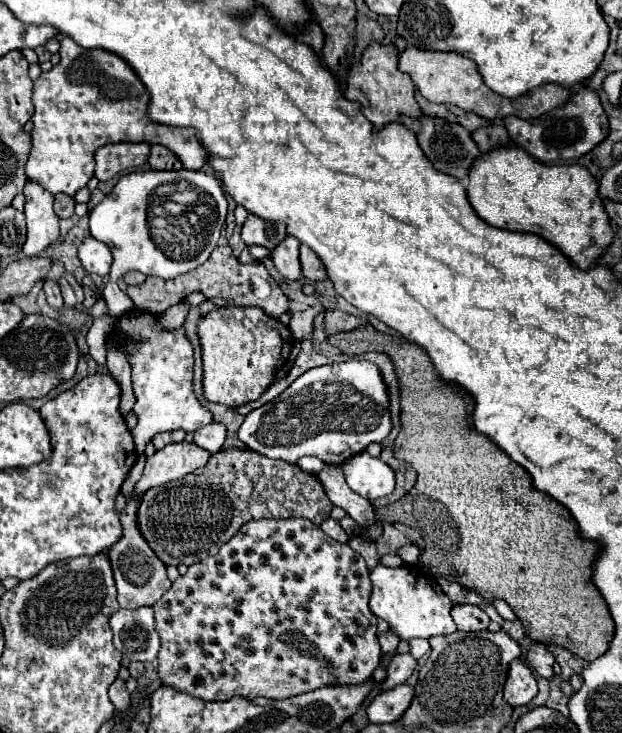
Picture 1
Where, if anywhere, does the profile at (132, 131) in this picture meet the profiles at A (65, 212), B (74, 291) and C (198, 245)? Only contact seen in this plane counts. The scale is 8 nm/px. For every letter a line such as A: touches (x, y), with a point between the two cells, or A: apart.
A: touches (64, 193)
B: apart
C: touches (191, 169)

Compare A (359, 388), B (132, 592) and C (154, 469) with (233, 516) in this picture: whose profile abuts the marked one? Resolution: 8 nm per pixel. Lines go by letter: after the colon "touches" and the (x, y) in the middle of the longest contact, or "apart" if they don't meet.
A: touches (268, 456)
B: touches (143, 536)
C: touches (177, 479)

